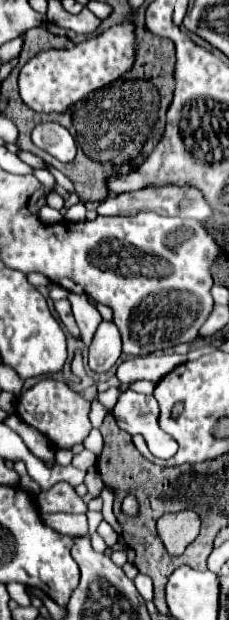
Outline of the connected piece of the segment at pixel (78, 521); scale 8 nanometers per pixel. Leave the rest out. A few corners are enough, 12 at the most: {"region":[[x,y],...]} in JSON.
{"region":[[46,513],[47,526],[71,538],[87,536],[85,514]]}

